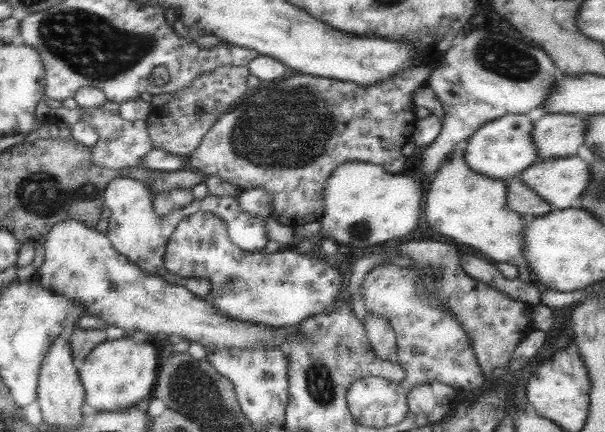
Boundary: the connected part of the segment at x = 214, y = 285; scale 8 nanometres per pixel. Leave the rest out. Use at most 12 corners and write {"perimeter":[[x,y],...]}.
{"perimeter":[[208,212],[166,245],[238,322],[289,330],[339,302],[342,275],[290,251],[248,254]]}

